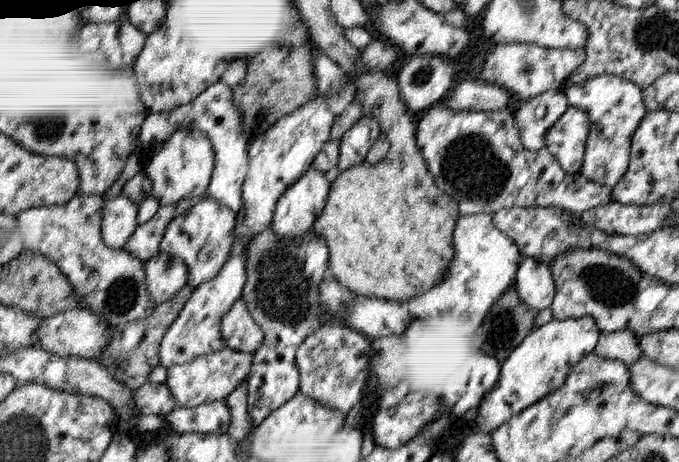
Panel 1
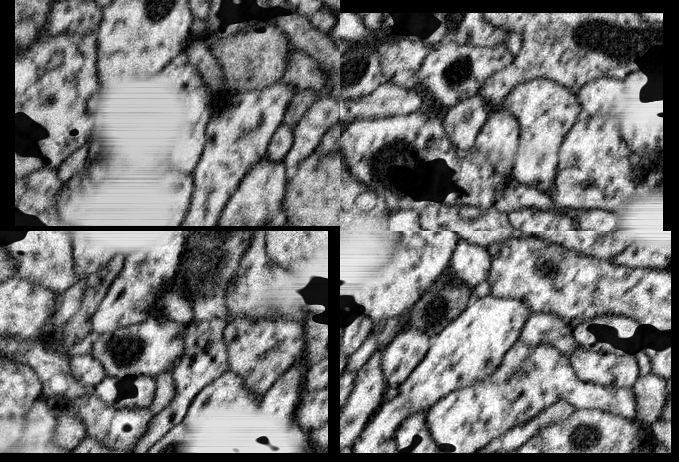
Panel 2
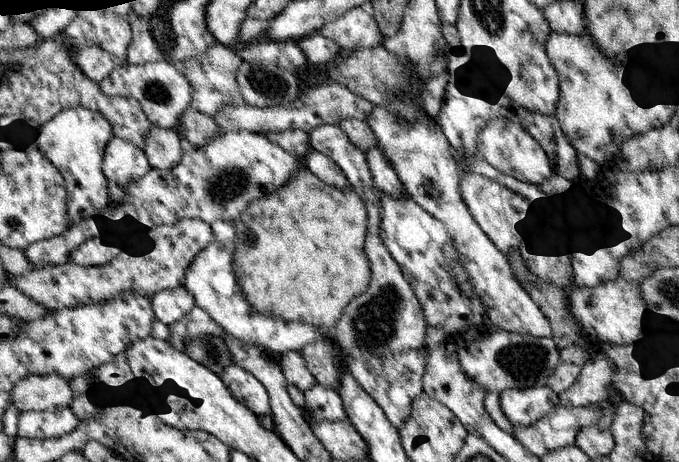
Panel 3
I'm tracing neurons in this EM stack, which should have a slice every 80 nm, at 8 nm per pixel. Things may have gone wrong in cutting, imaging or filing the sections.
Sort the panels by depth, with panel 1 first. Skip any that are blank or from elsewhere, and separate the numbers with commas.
1, 2, 3

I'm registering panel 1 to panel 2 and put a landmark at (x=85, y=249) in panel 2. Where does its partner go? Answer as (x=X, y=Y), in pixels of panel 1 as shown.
(x=154, y=277)

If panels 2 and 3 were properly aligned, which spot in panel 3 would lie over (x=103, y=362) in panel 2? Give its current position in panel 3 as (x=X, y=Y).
(x=546, y=371)

